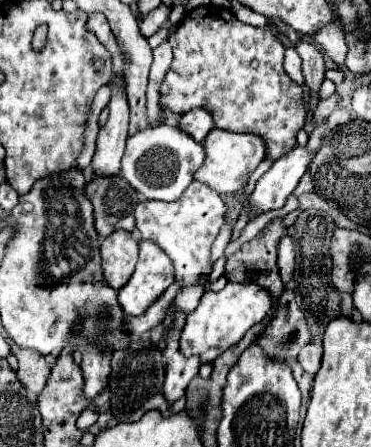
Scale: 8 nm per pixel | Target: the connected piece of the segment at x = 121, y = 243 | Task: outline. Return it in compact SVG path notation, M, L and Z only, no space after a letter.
M116 230L102 242L100 254L106 284L120 290L134 272L134 264L138 260L138 242L130 232Z

